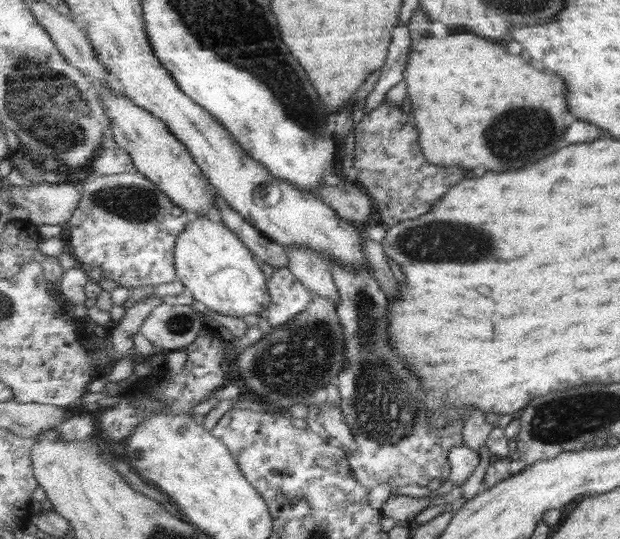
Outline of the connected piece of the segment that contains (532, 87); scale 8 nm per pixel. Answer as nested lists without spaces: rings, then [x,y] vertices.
[[[475,33],[449,34],[444,38],[437,38],[431,35],[426,38],[417,37],[411,44],[404,80],[407,83],[407,90],[409,90],[406,106],[410,108],[410,111],[415,116],[416,124],[420,131],[421,149],[431,163],[441,166],[461,166],[469,171],[474,167],[479,167],[479,165],[485,165],[485,168],[491,169],[491,171],[513,171],[513,169],[521,169],[521,167],[529,165],[529,163],[537,163],[543,157],[551,155],[553,151],[569,145],[567,140],[564,139],[568,125],[563,119],[563,115],[570,112],[567,101],[567,95],[569,95],[567,81],[564,81],[560,75],[553,75],[553,73],[547,75],[537,65],[533,67],[531,63],[523,61],[523,57],[519,57],[519,55],[511,55],[511,53],[507,55],[507,49],[503,45],[499,45],[497,41]]]

